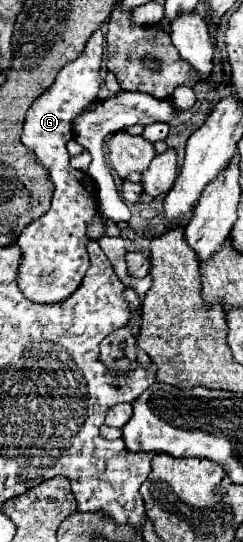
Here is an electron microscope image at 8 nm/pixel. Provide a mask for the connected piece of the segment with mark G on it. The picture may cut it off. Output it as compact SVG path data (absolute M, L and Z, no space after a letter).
M97 30L91 40L85 44L85 50L79 58L67 62L55 82L33 102L31 110L27 110L25 126L21 134L21 144L27 146L39 158L39 164L49 172L53 184L51 208L31 222L19 236L17 244L21 248L21 260L17 270L17 286L25 298L37 304L55 304L67 300L83 282L83 276L89 268L89 252L87 236L89 222L95 218L103 220L103 228L107 236L119 236L121 230L115 222L105 220L99 212L95 184L89 174L71 168L67 142L73 140L73 120L83 114L83 110L97 100L99 88L103 84L101 78L101 62L103 62L103 32Z

